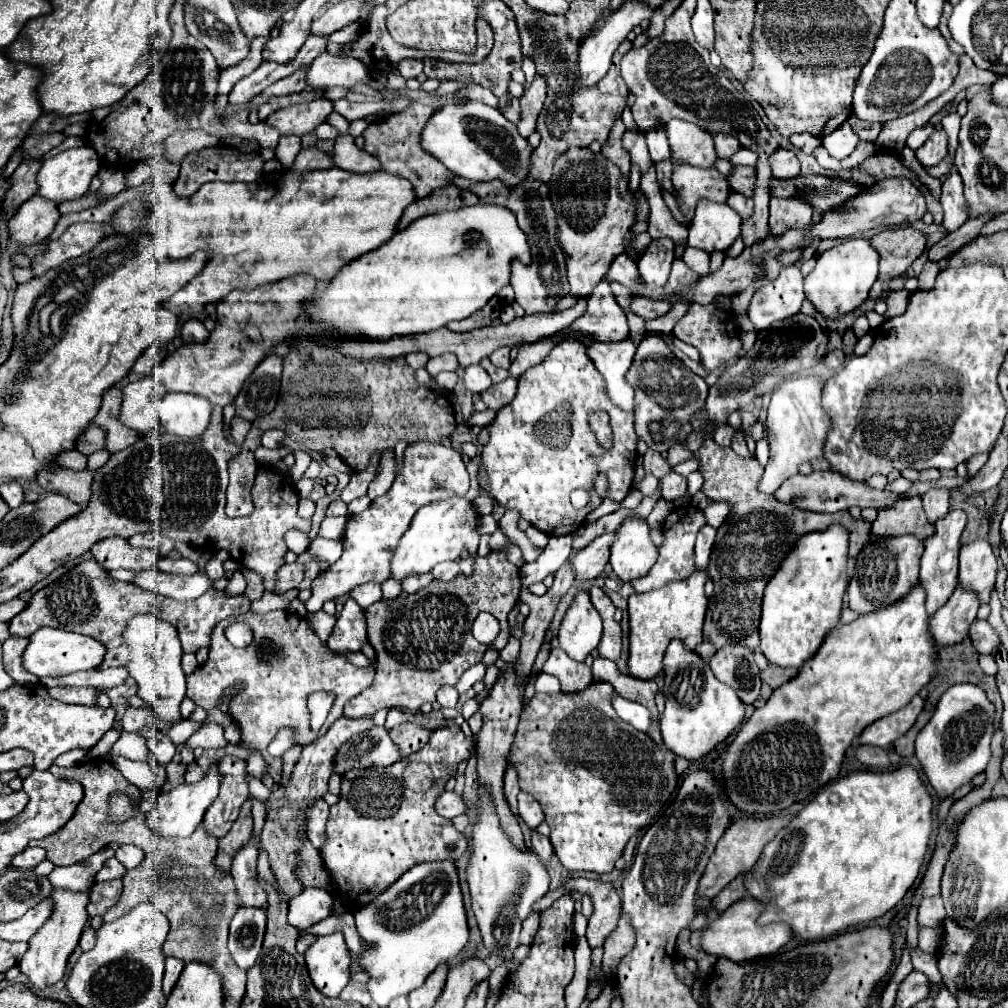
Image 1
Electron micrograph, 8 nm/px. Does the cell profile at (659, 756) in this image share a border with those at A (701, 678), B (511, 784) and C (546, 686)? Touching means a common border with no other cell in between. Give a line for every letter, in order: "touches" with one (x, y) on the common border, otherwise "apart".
A: touches (669, 749)
B: touches (517, 774)
C: touches (549, 693)

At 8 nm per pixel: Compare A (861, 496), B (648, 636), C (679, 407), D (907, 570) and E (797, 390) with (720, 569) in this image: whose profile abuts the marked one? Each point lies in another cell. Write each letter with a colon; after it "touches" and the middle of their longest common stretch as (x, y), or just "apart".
A: touches (807, 510)
B: touches (703, 619)
C: touches (675, 443)
D: touches (862, 546)
E: touches (759, 483)

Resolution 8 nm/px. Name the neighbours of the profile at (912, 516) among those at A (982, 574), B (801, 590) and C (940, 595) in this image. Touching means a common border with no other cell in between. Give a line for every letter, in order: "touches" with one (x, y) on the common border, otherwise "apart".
A: apart
B: apart
C: touches (933, 532)

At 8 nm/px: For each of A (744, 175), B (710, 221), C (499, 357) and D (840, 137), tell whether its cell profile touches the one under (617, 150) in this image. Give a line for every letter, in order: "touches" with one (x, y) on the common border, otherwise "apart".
A: apart
B: apart
C: apart
D: apart

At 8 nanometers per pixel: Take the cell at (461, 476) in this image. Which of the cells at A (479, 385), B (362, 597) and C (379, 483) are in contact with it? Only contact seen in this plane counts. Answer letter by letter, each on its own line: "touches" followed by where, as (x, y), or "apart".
A: apart
B: touches (363, 583)
C: touches (386, 492)

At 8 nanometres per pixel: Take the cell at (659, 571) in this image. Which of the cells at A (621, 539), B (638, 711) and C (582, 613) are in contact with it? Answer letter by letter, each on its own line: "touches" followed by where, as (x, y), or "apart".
A: touches (649, 569)
B: apart
C: apart

